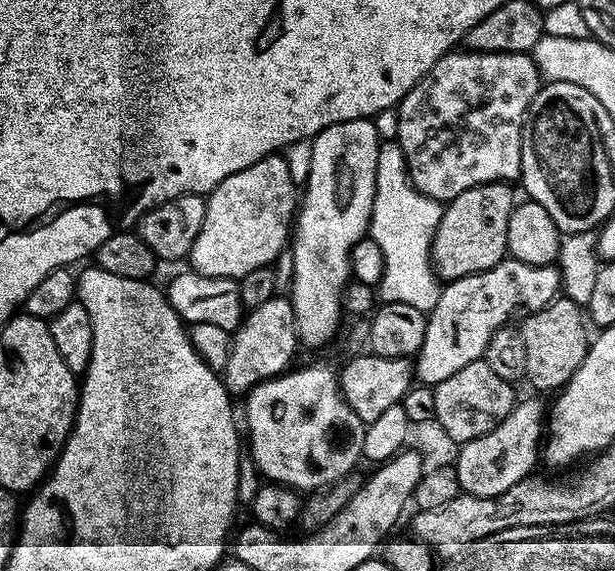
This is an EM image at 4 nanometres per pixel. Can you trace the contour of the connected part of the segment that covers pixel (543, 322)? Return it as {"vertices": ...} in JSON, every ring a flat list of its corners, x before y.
{"vertices":[[560,295,541,311,528,312,523,319,521,328,525,339,526,384,531,384,535,389,562,389,577,367,581,367,587,354,589,321,584,306,571,301,566,295]]}

